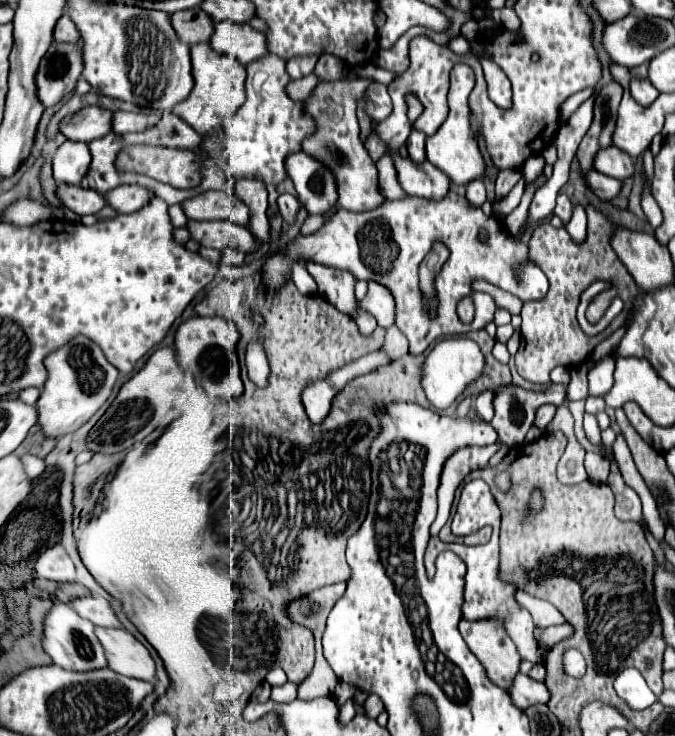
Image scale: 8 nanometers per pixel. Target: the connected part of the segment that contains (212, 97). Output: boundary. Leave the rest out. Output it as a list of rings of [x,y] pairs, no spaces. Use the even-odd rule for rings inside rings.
[[[208,43],[192,45],[190,53],[192,53],[194,89],[188,95],[188,99],[176,105],[174,113],[178,113],[178,117],[182,117],[200,135],[208,135],[210,131],[220,129],[222,121],[226,117],[232,117],[246,101],[246,91],[244,91],[246,69],[238,61],[234,61],[234,57],[214,53],[214,49],[210,49]]]

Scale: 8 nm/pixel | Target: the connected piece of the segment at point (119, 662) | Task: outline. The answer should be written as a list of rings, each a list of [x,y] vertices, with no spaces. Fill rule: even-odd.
[[[94,629],[104,655],[106,655],[106,667],[112,669],[118,675],[134,677],[142,681],[154,679],[154,661],[150,657],[150,651],[144,643],[136,641],[134,635],[130,635],[124,629]]]

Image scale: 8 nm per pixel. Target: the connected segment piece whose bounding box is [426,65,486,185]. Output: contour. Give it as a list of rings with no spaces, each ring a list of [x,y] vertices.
[[[456,65],[452,69],[452,77],[450,77],[450,93],[448,93],[448,117],[446,121],[440,125],[440,129],[426,139],[426,155],[428,161],[432,165],[436,165],[442,173],[446,173],[450,177],[450,181],[454,181],[456,185],[468,185],[468,181],[474,179],[482,179],[486,173],[486,163],[484,157],[478,149],[478,141],[476,141],[476,133],[470,129],[470,105],[468,105],[468,97],[470,91],[474,87],[474,75],[472,69],[468,65]]]

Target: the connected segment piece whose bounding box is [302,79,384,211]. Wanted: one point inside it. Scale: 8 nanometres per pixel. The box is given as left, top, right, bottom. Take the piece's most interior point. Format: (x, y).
(336, 143)

